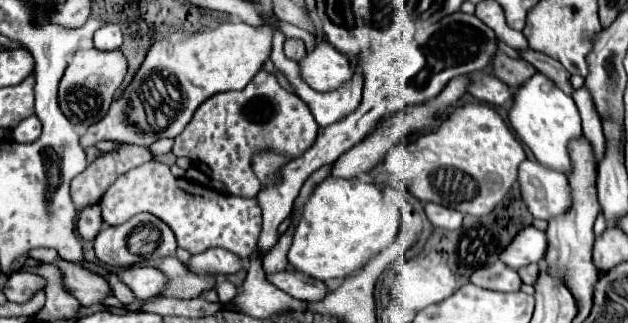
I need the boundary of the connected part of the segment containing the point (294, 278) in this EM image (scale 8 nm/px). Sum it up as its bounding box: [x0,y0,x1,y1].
[267,271,327,301]

